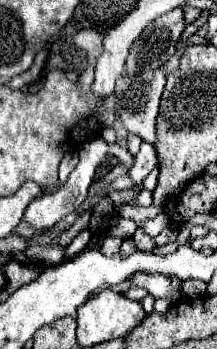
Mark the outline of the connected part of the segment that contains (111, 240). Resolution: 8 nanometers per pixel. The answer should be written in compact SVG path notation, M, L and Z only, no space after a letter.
M106 236L103 240L103 246L101 246L101 252L105 256L113 256L120 251L120 246L123 242L123 239L120 237Z

